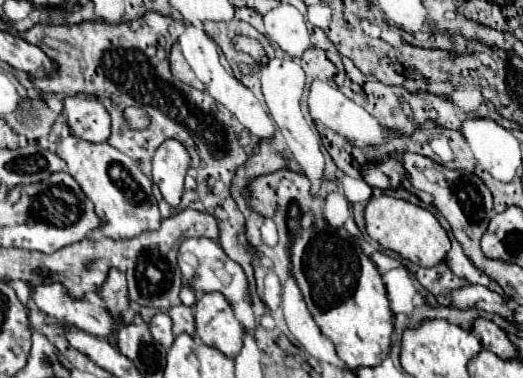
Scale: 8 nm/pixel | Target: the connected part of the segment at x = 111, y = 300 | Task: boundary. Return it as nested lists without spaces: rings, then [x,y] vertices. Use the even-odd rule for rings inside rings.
[[[110,269],[106,281],[98,287],[98,295],[100,295],[100,299],[106,303],[108,313],[110,313],[118,323],[122,323],[122,321],[124,321],[124,311],[126,311],[128,305],[130,305],[128,285],[126,285],[124,273],[118,271],[118,269]]]

